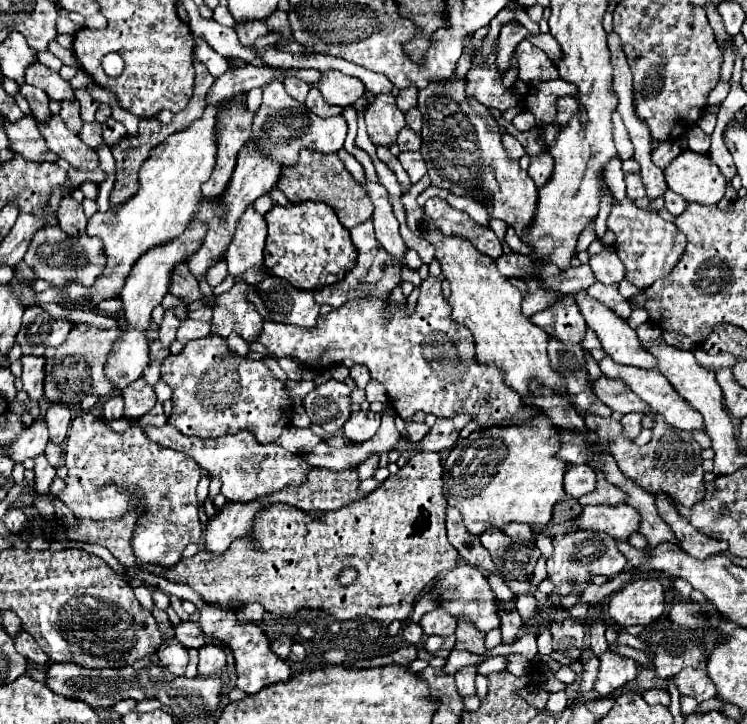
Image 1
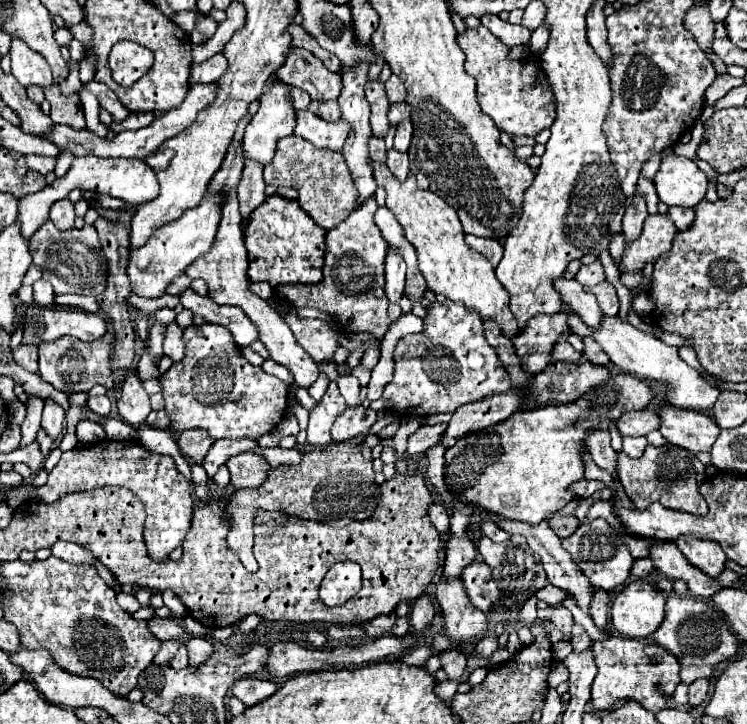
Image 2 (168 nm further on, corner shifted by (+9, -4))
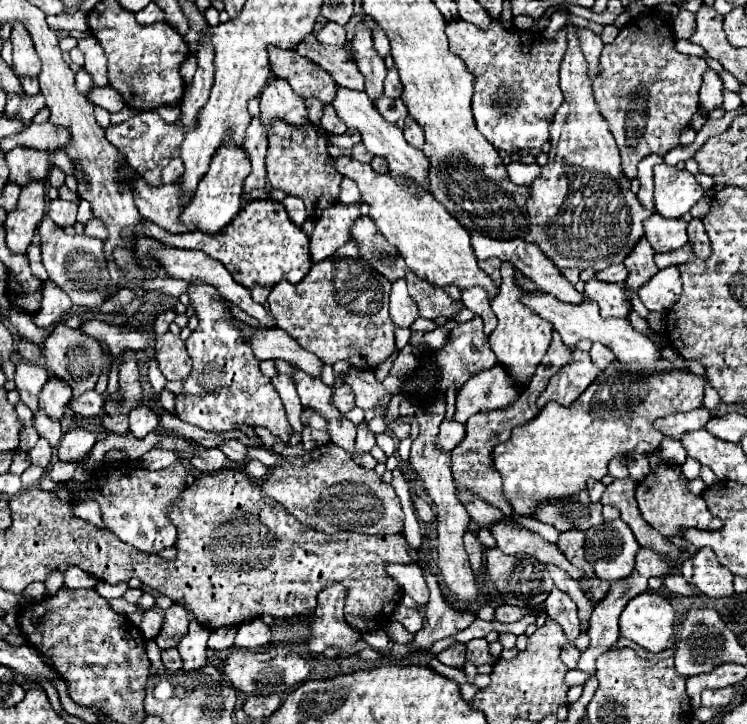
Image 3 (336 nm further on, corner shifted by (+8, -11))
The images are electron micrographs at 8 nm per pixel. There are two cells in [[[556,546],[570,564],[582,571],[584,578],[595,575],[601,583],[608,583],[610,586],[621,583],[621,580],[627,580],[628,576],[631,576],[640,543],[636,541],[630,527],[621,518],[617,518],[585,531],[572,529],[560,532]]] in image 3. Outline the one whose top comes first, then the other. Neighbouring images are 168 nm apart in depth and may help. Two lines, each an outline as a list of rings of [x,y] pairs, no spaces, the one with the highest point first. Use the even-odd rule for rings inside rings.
[[[621,518],[602,522],[596,527],[585,530],[585,560],[593,566],[593,575],[597,580],[601,580],[601,583],[608,583],[609,586],[621,583],[621,580],[627,580],[628,576],[631,576],[639,548],[640,543],[636,541],[632,530]]]
[[[572,529],[560,532],[556,546],[570,564],[583,573],[583,577],[593,577],[593,566],[584,557],[585,531]]]

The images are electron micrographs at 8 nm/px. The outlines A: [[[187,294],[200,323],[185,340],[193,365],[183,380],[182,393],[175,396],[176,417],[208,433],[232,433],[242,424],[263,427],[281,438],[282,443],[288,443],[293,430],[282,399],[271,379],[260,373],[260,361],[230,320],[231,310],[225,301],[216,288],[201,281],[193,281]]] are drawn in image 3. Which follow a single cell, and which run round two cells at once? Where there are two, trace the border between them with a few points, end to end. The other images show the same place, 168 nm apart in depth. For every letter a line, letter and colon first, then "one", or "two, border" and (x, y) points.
A: one

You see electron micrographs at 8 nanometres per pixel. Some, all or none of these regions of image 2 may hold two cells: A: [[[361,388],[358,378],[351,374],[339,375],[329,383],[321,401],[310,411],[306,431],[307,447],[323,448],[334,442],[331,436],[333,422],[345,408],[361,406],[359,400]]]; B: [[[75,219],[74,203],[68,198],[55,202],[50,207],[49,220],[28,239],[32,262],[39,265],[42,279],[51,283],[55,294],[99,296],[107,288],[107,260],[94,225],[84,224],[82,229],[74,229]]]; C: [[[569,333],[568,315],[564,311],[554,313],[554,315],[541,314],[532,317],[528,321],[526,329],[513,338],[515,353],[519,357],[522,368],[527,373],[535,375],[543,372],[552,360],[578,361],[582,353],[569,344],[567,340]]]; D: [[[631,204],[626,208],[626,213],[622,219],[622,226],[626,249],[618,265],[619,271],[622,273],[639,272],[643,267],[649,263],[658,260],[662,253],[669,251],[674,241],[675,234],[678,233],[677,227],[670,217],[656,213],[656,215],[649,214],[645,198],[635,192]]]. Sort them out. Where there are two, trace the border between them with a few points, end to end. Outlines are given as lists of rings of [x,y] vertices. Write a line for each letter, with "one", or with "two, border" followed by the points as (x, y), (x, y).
A: two, border (334, 380), (337, 382), (338, 392), (343, 397), (347, 407)
B: two, border (49, 220), (61, 229), (73, 228)
C: two, border (566, 335), (564, 334), (554, 344), (550, 351), (552, 359)
D: two, border (650, 214), (644, 219), (642, 231), (639, 235), (627, 243)

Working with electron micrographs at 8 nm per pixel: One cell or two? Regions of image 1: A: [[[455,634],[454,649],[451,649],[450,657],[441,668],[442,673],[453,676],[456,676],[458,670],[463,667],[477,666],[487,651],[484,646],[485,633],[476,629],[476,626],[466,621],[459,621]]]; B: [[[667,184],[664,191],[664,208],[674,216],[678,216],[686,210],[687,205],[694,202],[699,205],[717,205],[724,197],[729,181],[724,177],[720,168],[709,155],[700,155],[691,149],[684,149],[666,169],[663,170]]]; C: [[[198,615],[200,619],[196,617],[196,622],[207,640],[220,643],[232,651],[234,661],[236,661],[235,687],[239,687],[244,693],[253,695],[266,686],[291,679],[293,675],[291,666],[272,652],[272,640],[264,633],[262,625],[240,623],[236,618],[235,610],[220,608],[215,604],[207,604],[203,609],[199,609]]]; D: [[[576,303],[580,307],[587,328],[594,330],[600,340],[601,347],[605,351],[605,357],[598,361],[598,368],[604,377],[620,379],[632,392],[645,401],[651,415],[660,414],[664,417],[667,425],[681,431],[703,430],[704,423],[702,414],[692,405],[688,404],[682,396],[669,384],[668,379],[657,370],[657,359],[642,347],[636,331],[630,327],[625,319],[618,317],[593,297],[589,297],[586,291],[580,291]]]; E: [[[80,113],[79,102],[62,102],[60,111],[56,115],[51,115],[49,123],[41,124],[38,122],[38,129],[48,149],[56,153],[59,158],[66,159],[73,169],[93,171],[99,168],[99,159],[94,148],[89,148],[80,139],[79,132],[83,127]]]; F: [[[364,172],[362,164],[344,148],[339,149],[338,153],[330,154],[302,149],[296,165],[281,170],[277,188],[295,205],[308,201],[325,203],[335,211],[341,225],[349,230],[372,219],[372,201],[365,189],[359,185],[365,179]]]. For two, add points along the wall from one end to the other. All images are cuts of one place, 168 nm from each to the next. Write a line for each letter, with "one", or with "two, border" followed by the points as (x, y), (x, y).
A: two, border (454, 649), (471, 652), (480, 659)
B: two, border (667, 188), (677, 192), (688, 203)
C: one
D: two, border (605, 354), (619, 364), (657, 370)
E: two, border (57, 113), (64, 124), (78, 134)
F: two, border (338, 153), (338, 157), (344, 164), (347, 172), (358, 182)

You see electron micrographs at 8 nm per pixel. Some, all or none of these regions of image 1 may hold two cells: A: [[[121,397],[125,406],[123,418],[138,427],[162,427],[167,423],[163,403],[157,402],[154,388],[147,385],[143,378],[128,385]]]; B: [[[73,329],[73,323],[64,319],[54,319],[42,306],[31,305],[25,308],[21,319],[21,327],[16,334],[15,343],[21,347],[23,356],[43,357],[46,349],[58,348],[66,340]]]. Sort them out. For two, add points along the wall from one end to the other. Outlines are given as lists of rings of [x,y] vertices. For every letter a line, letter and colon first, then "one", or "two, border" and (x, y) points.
A: two, border (157, 402), (146, 412), (136, 423)
B: one

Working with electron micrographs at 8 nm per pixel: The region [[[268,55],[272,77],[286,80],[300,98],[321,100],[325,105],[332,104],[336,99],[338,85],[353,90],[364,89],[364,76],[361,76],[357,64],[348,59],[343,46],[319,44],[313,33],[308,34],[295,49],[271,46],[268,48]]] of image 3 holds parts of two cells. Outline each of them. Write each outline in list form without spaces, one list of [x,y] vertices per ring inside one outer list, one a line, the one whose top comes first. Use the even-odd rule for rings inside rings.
[[[310,33],[296,45],[295,49],[299,56],[323,66],[339,86],[363,91],[364,76],[361,76],[357,64],[348,59],[343,46],[319,44],[316,36]]]
[[[278,47],[268,48],[269,61],[272,68],[272,77],[286,80],[292,91],[303,99],[317,99],[322,103],[332,104],[336,99],[338,83],[330,76],[323,66],[315,64],[313,60],[308,60],[304,56],[299,56],[296,49],[281,49]]]

